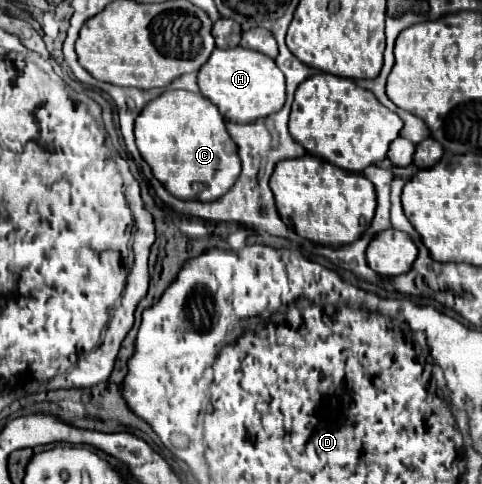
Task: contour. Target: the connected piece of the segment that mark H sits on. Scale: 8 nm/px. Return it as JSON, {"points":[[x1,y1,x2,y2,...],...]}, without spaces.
{"points":[[214,49,206,65,198,71,200,93,212,101,224,119,232,123,252,123,282,109,286,101,284,73,276,67,274,59,250,49]]}

